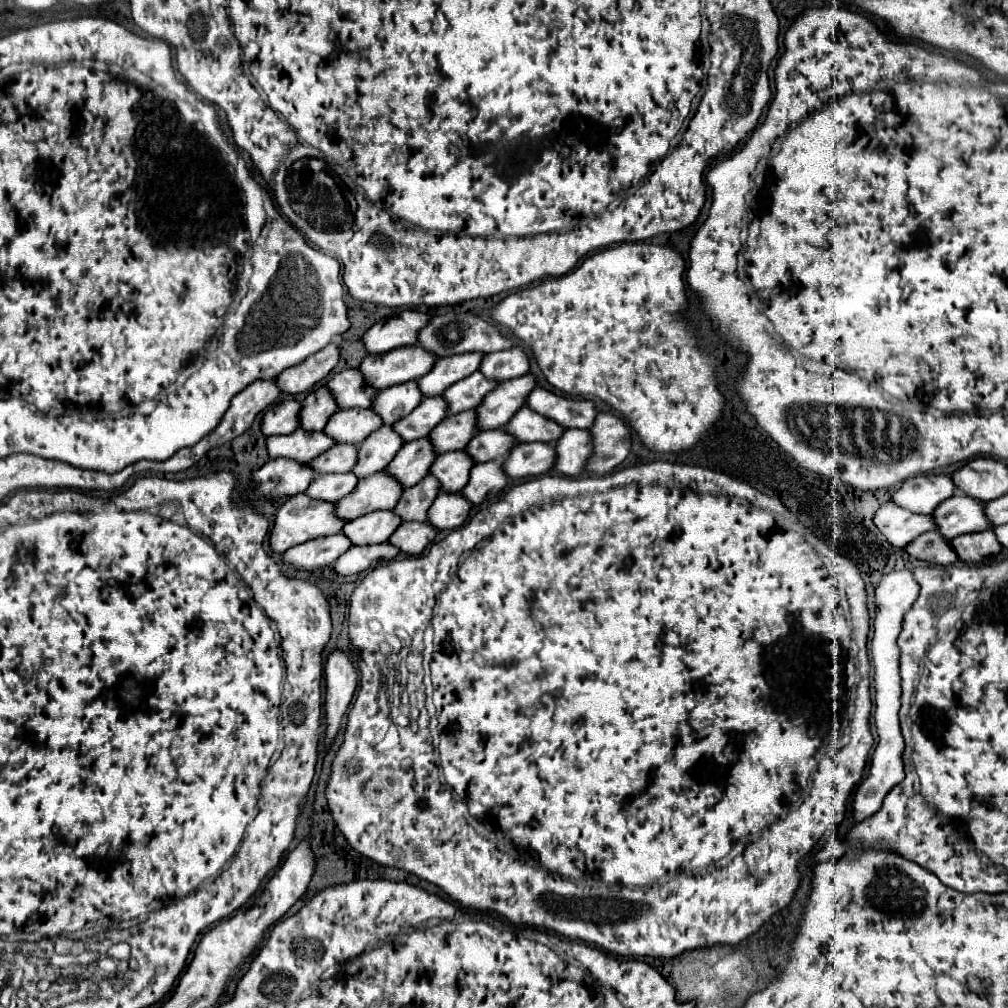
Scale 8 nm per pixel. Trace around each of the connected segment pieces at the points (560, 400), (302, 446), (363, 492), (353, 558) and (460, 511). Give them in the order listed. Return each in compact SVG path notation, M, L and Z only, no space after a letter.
M535 386L527 396L527 408L557 422L563 428L589 428L595 420L591 400L571 400Z
M299 428L287 436L267 438L267 452L269 458L291 458L305 464L329 450L333 444L335 442L325 432L307 432Z
M377 472L373 476L361 478L351 494L335 504L335 514L341 520L355 520L375 510L393 510L401 498L403 486L397 484L389 474Z
M387 542L383 544L369 544L369 546L351 546L337 562L333 564L333 570L339 576L353 576L359 572L365 572L373 568L377 562L393 560L399 554L399 550Z
M439 494L427 514L427 524L435 530L455 530L459 528L471 510L471 502L465 502L461 494Z

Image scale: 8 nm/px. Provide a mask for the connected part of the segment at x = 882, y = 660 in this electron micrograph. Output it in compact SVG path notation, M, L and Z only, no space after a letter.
M897 570L881 578L879 586L875 588L875 636L871 640L871 652L873 652L873 666L875 666L875 726L879 734L879 744L873 752L871 770L869 776L859 784L855 798L853 798L853 820L861 822L869 816L873 816L885 798L885 794L903 780L903 736L899 726L899 698L901 698L901 678L899 678L899 646L897 636L901 632L901 622L905 612L913 606L913 602L919 596L919 584L913 578L911 570Z

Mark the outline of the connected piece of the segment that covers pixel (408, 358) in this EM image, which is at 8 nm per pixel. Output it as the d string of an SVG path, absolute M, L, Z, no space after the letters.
M409 346L387 354L369 354L359 364L359 370L367 386L385 390L393 384L417 380L433 368L435 360L437 358L433 358L433 354L419 350L417 346Z

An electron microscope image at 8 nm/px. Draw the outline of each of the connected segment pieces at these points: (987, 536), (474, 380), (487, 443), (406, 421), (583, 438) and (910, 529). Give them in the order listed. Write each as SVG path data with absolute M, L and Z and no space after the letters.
M983 530L983 532L971 532L957 536L949 542L959 556L961 562L987 562L989 558L997 556L1001 552L1001 544L997 542L993 530Z
M473 372L471 376L463 378L461 382L455 382L453 386L449 386L441 396L447 398L449 412L459 414L459 412L477 408L477 404L481 404L481 400L485 398L485 394L491 392L495 386L497 386L497 382L483 378L481 372Z
M485 430L477 432L471 440L465 452L471 456L473 462L489 462L489 460L503 460L511 446L517 444L505 430Z
M429 396L423 398L421 404L409 416L393 424L393 430L401 434L403 442L427 438L427 434L445 418L445 414L447 414L445 400L441 396Z
M565 430L561 438L553 444L557 450L557 472L565 476L579 476L591 456L591 434L587 430Z
M887 502L877 510L877 514L873 516L873 524L893 548L905 548L911 540L915 540L923 532L933 530L935 526L931 516L913 514L893 502Z

